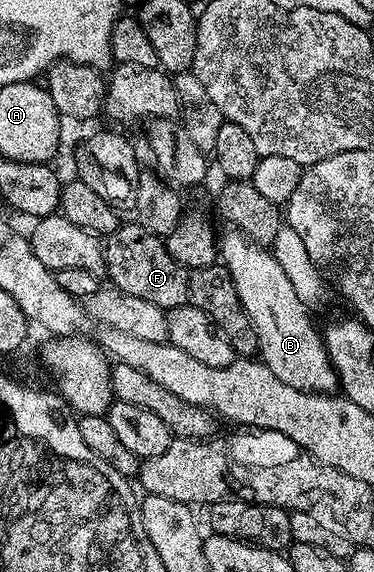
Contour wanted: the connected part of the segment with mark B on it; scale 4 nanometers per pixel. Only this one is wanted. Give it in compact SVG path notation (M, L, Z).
M228 229L225 232L225 235L221 234L218 239L218 255L223 267L228 270L234 281L234 289L238 293L240 304L243 305L250 325L258 337L259 358L270 369L270 373L278 377L278 381L283 381L286 385L294 385L294 389L313 393L335 392L338 387L336 370L332 368L321 328L319 326L316 328L312 324L312 319L308 316L309 308L298 297L298 293L294 293L294 285L290 285L290 277L286 277L286 269L278 265L276 256L267 246L247 239L241 231Z

